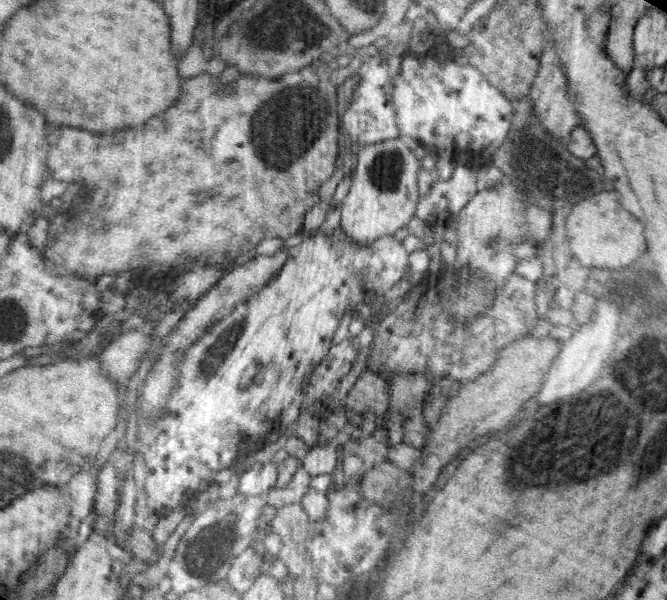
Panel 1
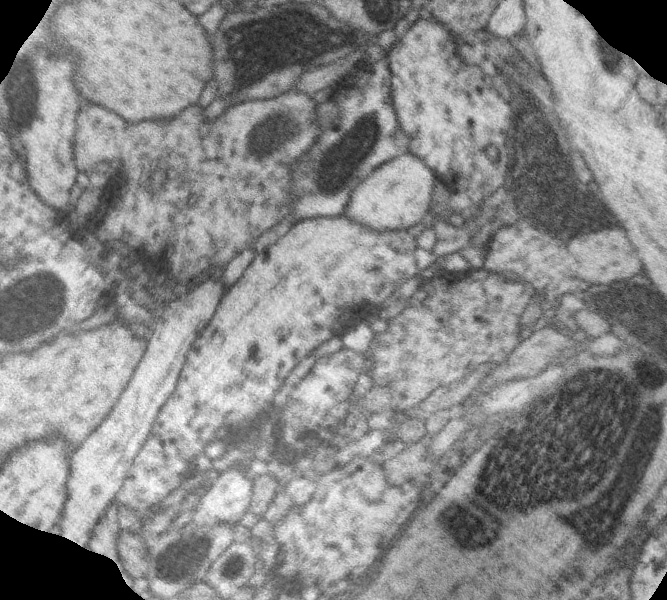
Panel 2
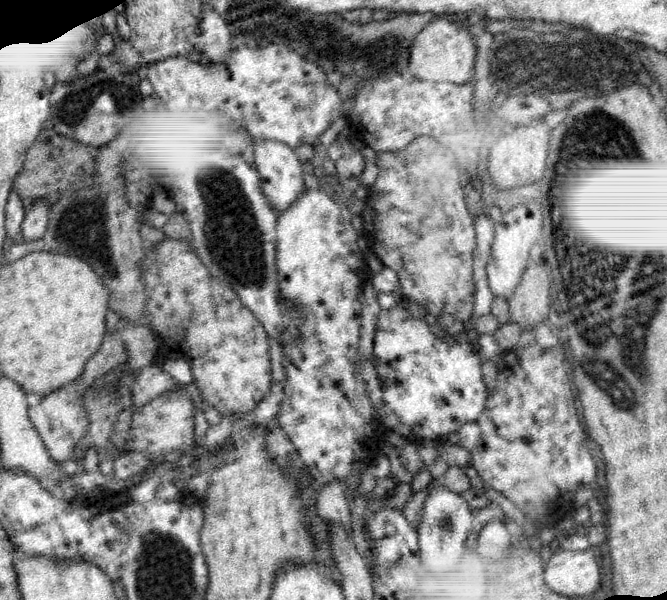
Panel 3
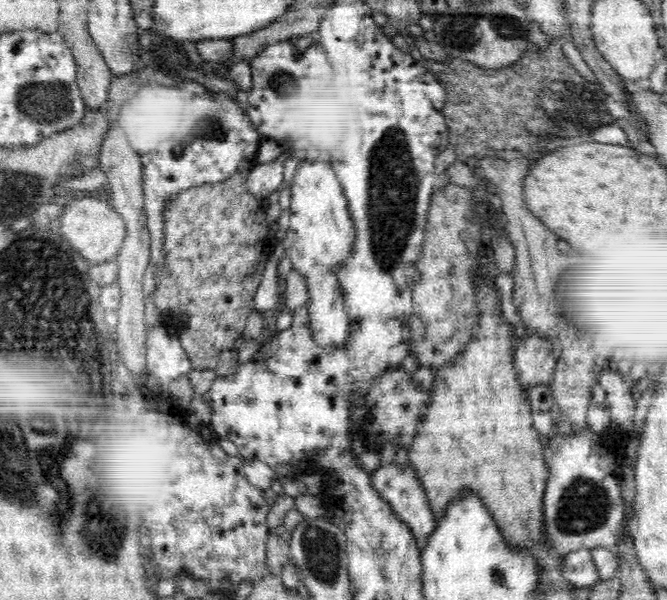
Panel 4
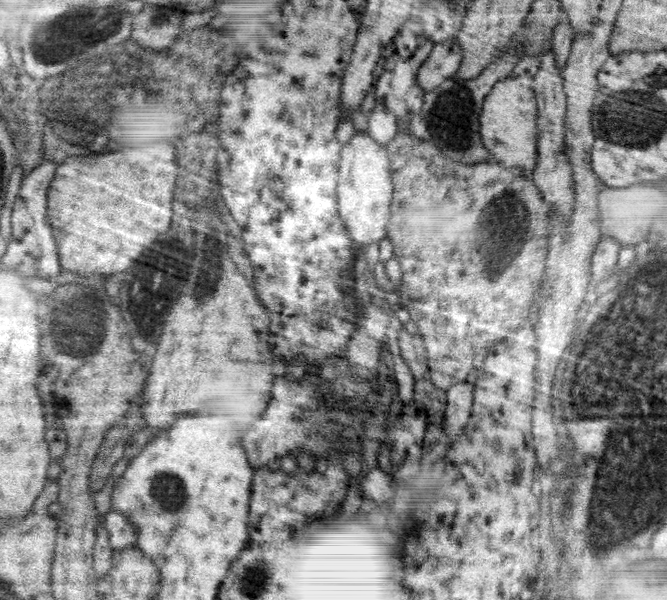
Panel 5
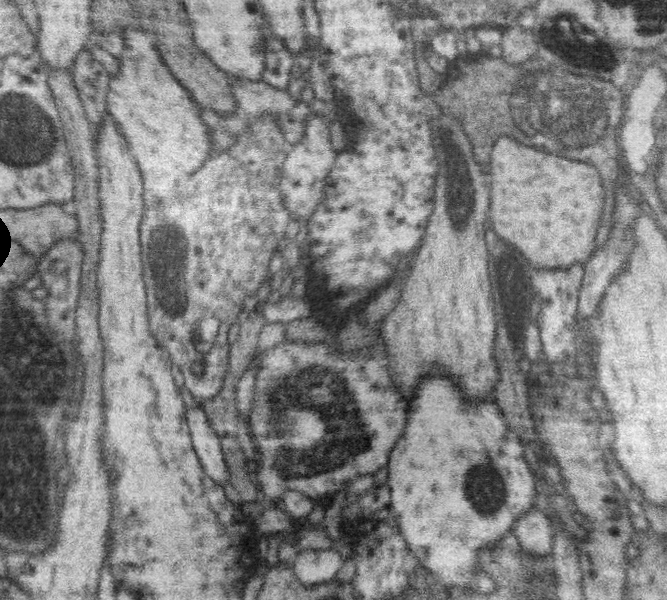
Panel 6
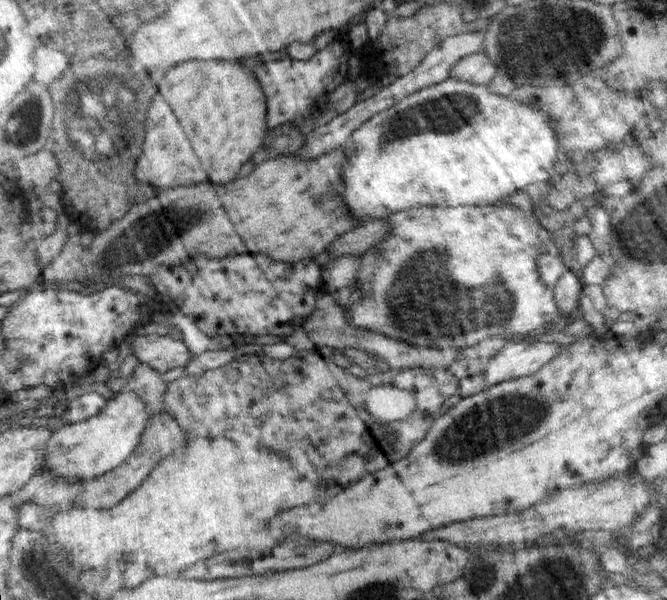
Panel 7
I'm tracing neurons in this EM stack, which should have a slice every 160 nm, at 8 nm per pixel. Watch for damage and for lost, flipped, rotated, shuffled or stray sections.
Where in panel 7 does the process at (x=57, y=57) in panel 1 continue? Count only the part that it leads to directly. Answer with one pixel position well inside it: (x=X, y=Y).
(x=208, y=122)

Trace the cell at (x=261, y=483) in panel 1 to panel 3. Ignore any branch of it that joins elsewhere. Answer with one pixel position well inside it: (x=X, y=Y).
(x=447, y=521)

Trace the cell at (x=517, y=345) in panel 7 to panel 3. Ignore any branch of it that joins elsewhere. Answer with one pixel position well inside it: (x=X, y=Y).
(x=520, y=229)

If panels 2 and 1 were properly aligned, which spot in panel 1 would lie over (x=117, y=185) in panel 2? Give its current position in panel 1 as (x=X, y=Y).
(x=89, y=207)

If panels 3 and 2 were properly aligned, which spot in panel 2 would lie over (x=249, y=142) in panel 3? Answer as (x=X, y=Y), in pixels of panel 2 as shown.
(x=417, y=143)

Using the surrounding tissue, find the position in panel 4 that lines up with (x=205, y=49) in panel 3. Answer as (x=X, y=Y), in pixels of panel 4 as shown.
(x=353, y=17)

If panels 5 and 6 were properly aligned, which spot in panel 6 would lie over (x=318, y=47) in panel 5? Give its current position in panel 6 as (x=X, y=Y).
(x=362, y=71)

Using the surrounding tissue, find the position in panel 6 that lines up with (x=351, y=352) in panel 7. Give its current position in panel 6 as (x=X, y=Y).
(x=260, y=315)

